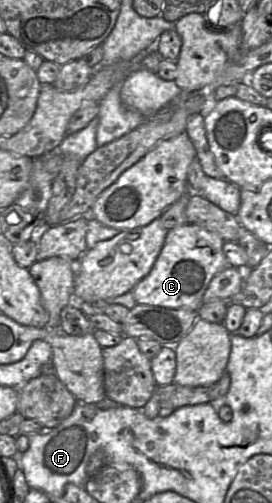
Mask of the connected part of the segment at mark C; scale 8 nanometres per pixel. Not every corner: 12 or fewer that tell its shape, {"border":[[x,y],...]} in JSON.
{"border":[[170,229],[136,303],[197,312],[229,266],[218,234]]}

